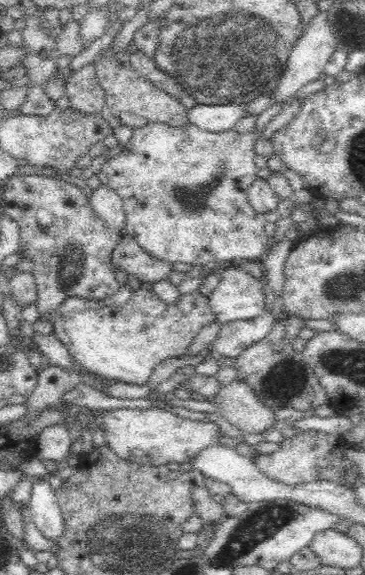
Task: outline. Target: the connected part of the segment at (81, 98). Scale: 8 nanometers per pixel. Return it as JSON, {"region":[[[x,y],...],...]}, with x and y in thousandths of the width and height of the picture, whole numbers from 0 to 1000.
{"region":[[[252,110],[197,125],[184,139],[184,167],[203,191],[230,198],[277,195],[290,177],[290,160],[268,143]]]}

